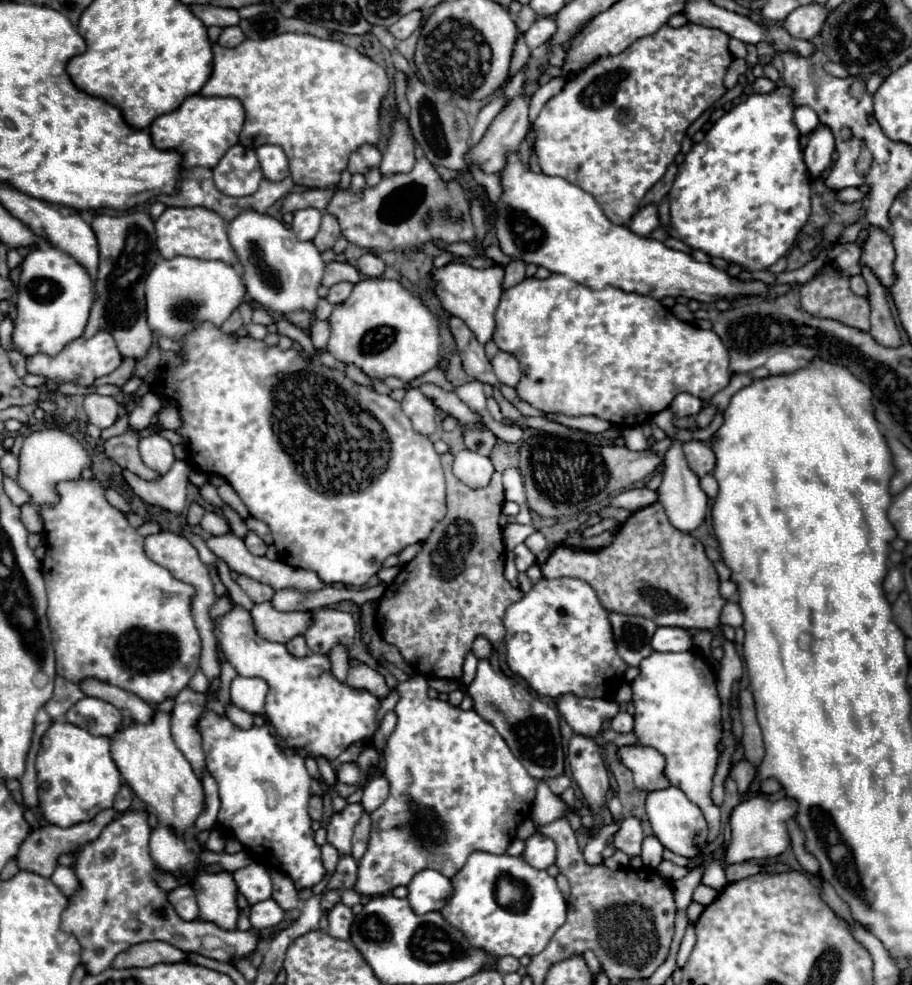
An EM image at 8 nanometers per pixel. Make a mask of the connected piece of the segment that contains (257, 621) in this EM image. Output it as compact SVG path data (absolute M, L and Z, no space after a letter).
M270 602L256 604L250 614L260 638L280 644L304 634L314 624L312 612L278 612Z

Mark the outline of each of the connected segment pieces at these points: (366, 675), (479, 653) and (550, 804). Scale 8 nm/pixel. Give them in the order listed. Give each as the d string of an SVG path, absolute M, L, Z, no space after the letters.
M348 660L348 678L346 684L352 688L360 688L360 690L368 690L370 694L374 694L376 698L384 700L390 696L390 688L384 680L384 676L380 672L376 672L374 668L370 668L368 664L360 662L360 660Z
M480 636L480 638L474 640L472 652L474 652L474 656L476 656L478 660L490 660L490 656L492 656L492 644L490 644L486 638Z
M538 782L538 794L532 804L532 820L536 828L566 818L570 812L574 812L572 806L568 806L558 794L554 794L546 782Z

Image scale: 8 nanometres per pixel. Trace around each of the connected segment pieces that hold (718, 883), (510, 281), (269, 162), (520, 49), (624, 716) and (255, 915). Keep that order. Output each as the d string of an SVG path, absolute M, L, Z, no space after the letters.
M708 856L708 858L704 860L704 864L706 864L706 872L704 872L704 876L702 876L702 884L712 886L714 890L720 892L720 890L726 886L722 862L714 862L712 856Z
M510 258L510 262L504 266L506 276L504 276L504 288L516 286L526 278L526 262L520 258Z
M260 146L256 150L256 156L260 160L260 168L264 172L264 178L270 182L280 182L290 176L288 172L288 158L280 146Z
M520 34L518 42L516 42L514 56L512 56L512 74L510 74L510 76L514 76L514 74L528 62L528 58L530 58L530 50L528 50L528 46L524 44L524 38L522 38L522 34Z
M620 712L620 714L612 720L610 728L612 728L614 732L628 734L628 732L632 732L632 730L634 730L634 718L632 718L628 712Z
M270 898L264 902L258 902L250 908L250 922L252 928L262 930L262 928L272 928L284 920L284 910Z

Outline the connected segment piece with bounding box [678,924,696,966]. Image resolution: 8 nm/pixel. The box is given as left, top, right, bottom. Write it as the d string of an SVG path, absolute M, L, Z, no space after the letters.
M690 924L690 926L686 928L686 934L684 934L682 944L680 944L680 950L678 950L678 966L684 966L684 964L686 964L686 960L688 960L690 952L692 952L692 948L694 948L694 942L696 942L694 926Z

